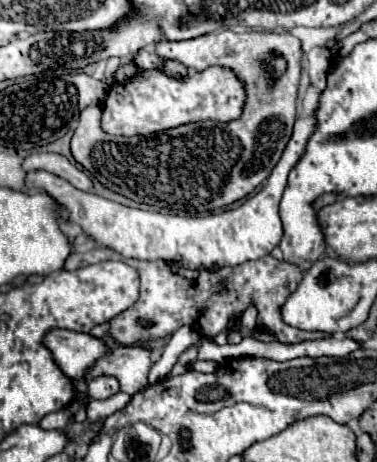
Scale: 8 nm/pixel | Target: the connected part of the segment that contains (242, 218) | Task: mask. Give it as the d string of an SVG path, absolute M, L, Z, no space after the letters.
M312 47L306 53L306 71L310 75L310 89L302 95L302 103L298 105L298 115L294 121L294 131L282 159L276 163L274 171L266 187L262 187L254 197L246 199L238 209L230 209L224 213L214 213L206 217L182 217L182 215L164 215L156 211L132 209L110 199L104 199L96 193L78 191L68 181L48 173L48 171L30 171L26 173L24 185L26 189L46 191L66 213L64 217L70 223L82 227L82 231L94 239L98 245L108 247L122 257L148 259L148 261L168 261L178 263L190 269L216 269L226 265L240 265L252 259L260 259L268 255L282 239L282 223L278 217L278 203L282 199L282 191L286 187L286 177L296 161L302 157L308 135L316 129L314 111L318 107L318 97L326 87L326 73L330 67L330 51L326 47Z

